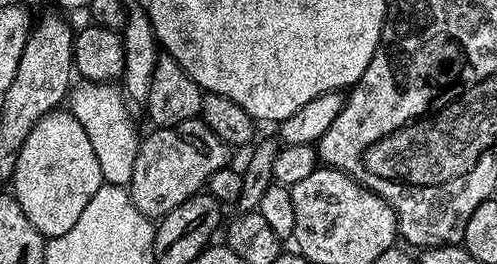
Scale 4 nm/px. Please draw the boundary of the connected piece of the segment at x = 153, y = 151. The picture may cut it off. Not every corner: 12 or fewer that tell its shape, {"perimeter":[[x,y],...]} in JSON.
{"perimeter":[[203,120],[143,135],[126,189],[165,218],[229,165]]}

